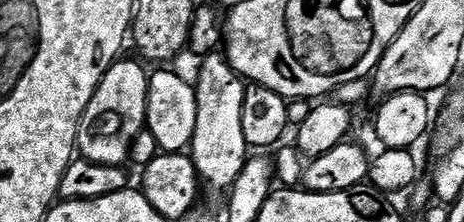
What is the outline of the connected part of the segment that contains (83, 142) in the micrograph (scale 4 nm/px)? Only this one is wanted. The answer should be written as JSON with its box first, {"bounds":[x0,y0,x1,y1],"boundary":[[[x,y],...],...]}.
{"bounds":[78,59,148,165],"boundary":[[[120,59],[109,67],[109,71],[101,79],[93,99],[89,99],[89,107],[85,107],[83,118],[79,124],[78,152],[82,160],[106,165],[123,165],[131,156],[131,144],[137,135],[144,132],[147,123],[147,82],[148,70],[138,65],[140,62]]]}

